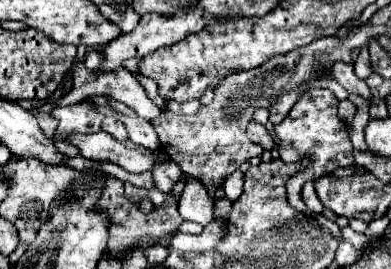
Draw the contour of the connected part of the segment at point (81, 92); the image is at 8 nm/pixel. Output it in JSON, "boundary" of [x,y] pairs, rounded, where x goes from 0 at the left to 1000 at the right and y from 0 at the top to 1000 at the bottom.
{"boundary":[[[197,234],[192,257],[182,264],[182,294],[187,294],[187,316],[182,316],[176,346],[161,353],[156,368],[136,375],[136,390],[146,390],[146,398],[171,398],[171,390],[202,383],[202,375],[212,375],[212,368],[223,368],[223,361],[238,361],[238,353],[274,353],[274,361],[289,361],[289,368],[304,375],[304,383],[320,383],[330,405],[345,413],[350,435],[361,435],[361,442],[371,442],[371,450],[391,450],[391,442],[402,442],[402,435],[417,420],[417,405],[402,398],[402,390],[376,361],[371,331],[366,331],[361,309],[345,294],[345,279],[340,279],[335,264],[325,264],[325,257],[315,257],[315,249],[309,249],[304,264],[279,264],[279,271],[263,271],[263,279],[243,279],[243,271],[233,279],[212,234]]]}

